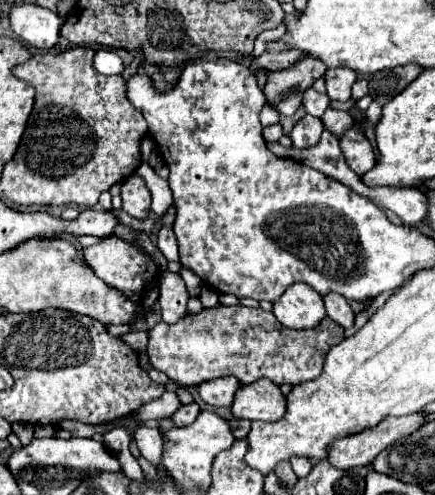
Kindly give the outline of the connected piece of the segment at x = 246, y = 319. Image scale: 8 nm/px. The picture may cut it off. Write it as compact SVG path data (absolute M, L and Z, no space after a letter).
M217 305L211 309L203 309L201 313L195 313L195 315L185 315L183 319L179 319L173 325L163 323L163 321L157 323L149 331L147 355L155 369L167 373L167 377L171 381L179 383L181 387L197 387L203 381L211 381L211 379L219 379L219 377L227 377L227 375L237 377L241 385L249 385L261 377L267 377L277 385L283 385L283 383L299 385L303 381L311 381L321 375L325 355L329 353L329 349L333 345L341 343L343 339L345 339L345 329L329 317L325 317L313 329L293 331L293 329L281 327L281 323L277 323L275 315L267 313L263 309L249 309L243 305L233 305L233 307Z

